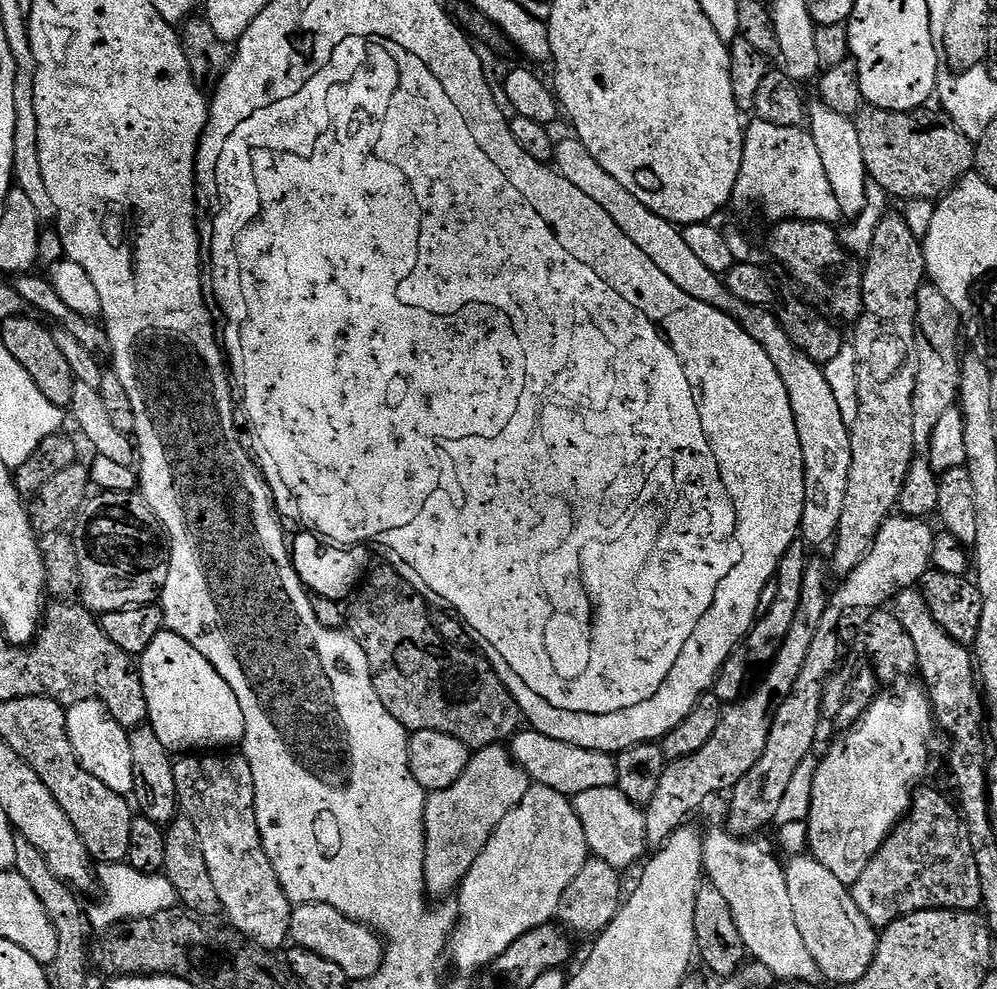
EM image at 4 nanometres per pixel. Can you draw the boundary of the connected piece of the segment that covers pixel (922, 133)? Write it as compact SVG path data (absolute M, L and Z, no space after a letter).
M879 106L861 107L854 123L858 130L858 142L862 146L862 158L871 183L892 196L901 196L904 202L926 199L935 201L955 188L956 183L973 171L976 149L973 141L962 135L947 115L939 111L887 112Z

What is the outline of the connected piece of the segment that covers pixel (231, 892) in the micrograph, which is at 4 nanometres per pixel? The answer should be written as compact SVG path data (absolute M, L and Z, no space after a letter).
M212 750L207 754L181 755L172 769L176 799L183 815L198 830L202 858L206 858L214 890L218 890L223 915L228 915L229 922L248 939L245 941L249 945L270 953L283 949L290 940L294 905L286 898L286 890L282 890L282 882L278 882L264 849L248 760L236 750Z

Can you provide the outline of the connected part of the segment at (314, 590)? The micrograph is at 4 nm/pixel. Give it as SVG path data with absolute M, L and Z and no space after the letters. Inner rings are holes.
M303 530L290 540L292 565L296 568L298 578L312 596L330 598L344 602L360 587L370 565L373 553L367 547L344 547L335 544L313 530Z

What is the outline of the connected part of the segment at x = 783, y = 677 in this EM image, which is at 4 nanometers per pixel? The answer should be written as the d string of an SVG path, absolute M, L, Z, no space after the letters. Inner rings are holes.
M809 563L805 567L804 581L802 582L802 598L798 598L798 614L794 614L794 623L790 625L790 634L786 634L778 654L772 659L771 664L767 665L765 672L768 673L761 678L760 685L753 692L751 689L747 695L737 700L736 703L729 704L724 708L722 718L718 722L718 730L714 730L710 742L706 742L706 746L702 746L702 750L698 750L695 754L690 754L686 758L678 758L665 763L662 779L658 782L658 790L654 790L654 798L650 798L650 802L643 809L644 838L651 847L653 844L653 849L659 850L665 840L687 821L684 819L695 808L702 807L711 796L716 796L719 792L724 792L724 794L731 793L732 788L738 782L742 782L742 778L746 778L746 774L750 774L751 768L754 767L754 762L758 762L758 758L762 758L762 750L766 750L766 738L770 738L770 726L772 725L774 714L780 709L782 702L786 702L786 698L802 670L802 662L806 662L808 641L810 639L810 624L808 628L807 616L808 608L820 610L825 607L824 572L826 576L825 565L823 568L820 564Z

